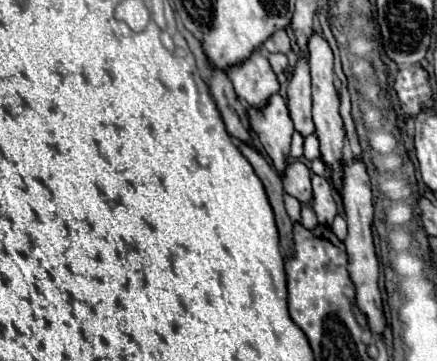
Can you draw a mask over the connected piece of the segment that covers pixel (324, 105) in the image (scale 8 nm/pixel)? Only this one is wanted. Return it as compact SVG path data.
M312 33L310 39L308 39L308 65L310 65L310 77L312 77L312 115L314 115L316 135L320 139L322 159L324 159L324 163L332 165L332 181L334 181L334 185L340 191L342 189L342 145L344 145L344 129L342 129L342 117L338 113L340 99L338 99L338 93L336 93L336 89L332 85L332 79L334 79L332 63L334 63L334 55L332 55L332 49L330 49L328 41L324 39L324 35Z

